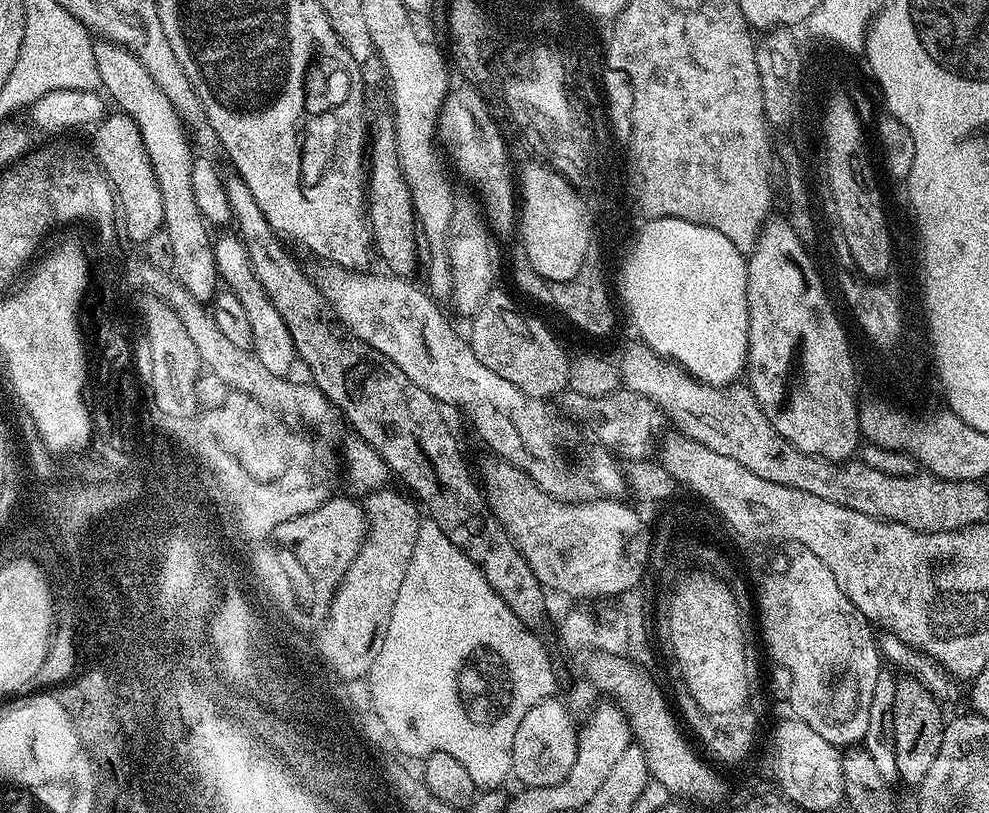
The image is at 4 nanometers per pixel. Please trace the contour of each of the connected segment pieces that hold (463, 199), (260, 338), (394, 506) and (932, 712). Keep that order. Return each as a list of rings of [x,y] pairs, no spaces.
[[[457,195],[453,199],[448,239],[446,241],[448,265],[452,271],[450,303],[456,307],[457,314],[465,316],[465,318],[476,315],[476,311],[481,308],[484,301],[488,299],[489,292],[493,291],[494,288],[494,284],[492,284],[494,236],[489,231],[485,221],[481,201],[475,195],[472,196]]]
[[[217,235],[212,245],[219,279],[223,283],[224,280],[228,283],[225,285],[238,298],[238,302],[242,302],[246,314],[250,317],[251,349],[258,358],[258,362],[262,362],[262,366],[266,366],[266,370],[270,370],[270,374],[288,376],[291,368],[297,367],[298,364],[294,338],[290,338],[290,330],[286,326],[286,322],[282,322],[282,314],[278,314],[274,302],[266,294],[266,290],[262,290],[262,282],[258,282],[258,278],[250,266],[250,258],[243,240],[239,235],[231,235],[220,237]]]
[[[381,486],[365,495],[362,500],[364,515],[370,521],[370,531],[364,538],[364,545],[346,570],[343,591],[336,598],[332,609],[332,620],[323,630],[323,651],[328,660],[332,660],[343,676],[356,677],[359,672],[365,673],[378,658],[378,637],[383,635],[384,627],[390,622],[390,612],[394,610],[394,598],[398,598],[398,589],[402,587],[402,578],[406,578],[406,566],[410,566],[410,554],[414,554],[414,542],[418,538],[421,509],[411,495],[403,496],[396,488]]]
[[[902,676],[896,681],[894,700],[894,748],[898,778],[911,786],[920,784],[940,749],[945,717],[935,693],[916,676]]]

